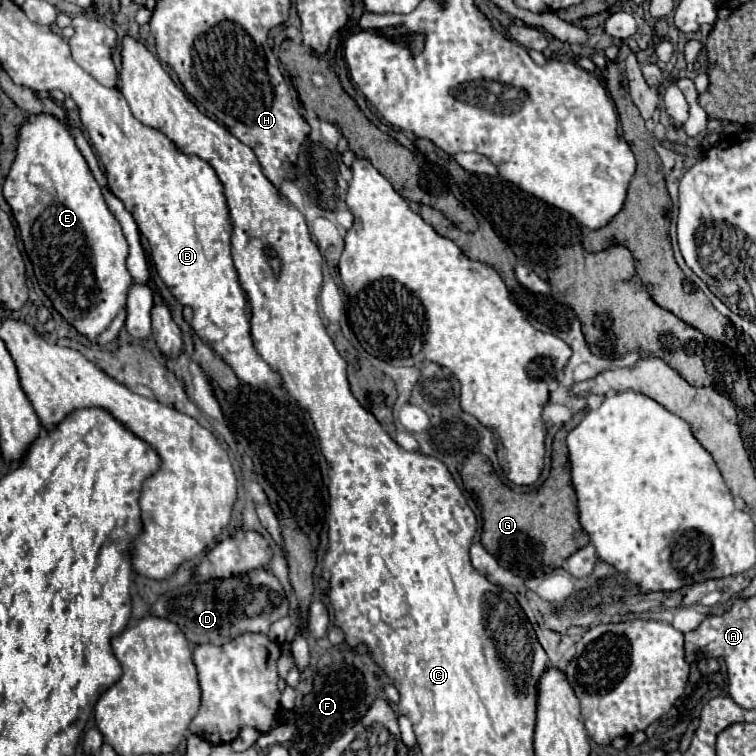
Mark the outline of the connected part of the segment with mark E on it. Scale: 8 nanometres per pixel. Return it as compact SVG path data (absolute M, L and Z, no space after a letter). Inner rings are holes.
M34 114L28 118L28 122L18 126L18 146L16 146L16 158L12 162L12 168L4 182L4 198L12 208L12 214L18 222L20 236L26 248L28 258L32 260L34 274L40 282L40 288L46 292L46 296L52 300L54 308L90 342L110 342L118 336L118 332L124 326L126 310L126 292L128 286L132 286L132 276L126 268L126 256L128 256L128 244L122 234L122 228L118 220L108 210L100 186L94 180L82 152L78 150L70 130L54 118L52 114ZM40 164L52 186L44 188L38 184L32 184L28 180L30 166Z

